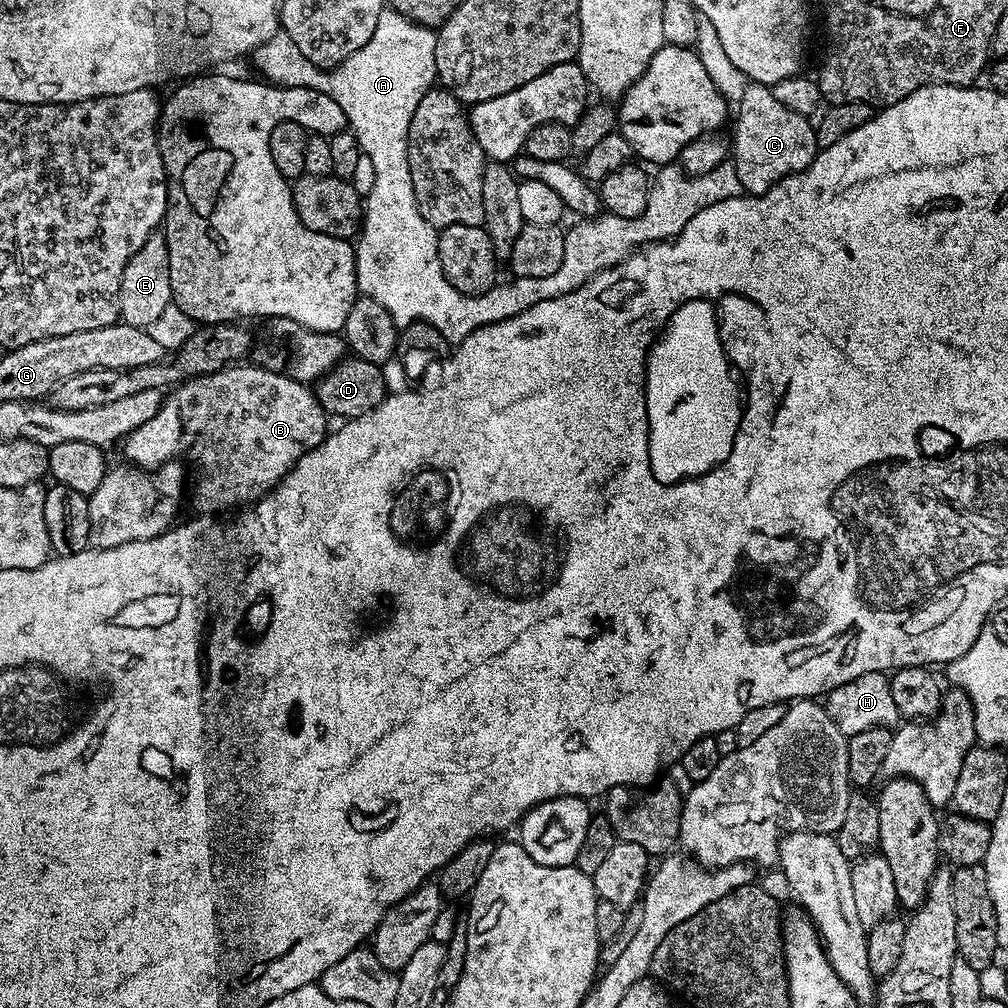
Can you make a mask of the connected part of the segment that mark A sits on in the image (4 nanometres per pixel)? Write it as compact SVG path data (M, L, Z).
M391 10L381 12L378 26L374 26L374 34L362 50L350 54L335 68L319 68L312 64L298 46L294 46L294 38L290 38L284 31L278 30L266 42L262 42L251 53L250 60L256 63L259 75L265 81L288 89L313 88L322 90L322 94L330 94L348 119L348 128L358 138L361 153L372 163L372 189L366 192L366 207L362 217L362 231L355 241L356 250L356 286L359 295L374 298L381 306L386 306L390 318L397 329L403 330L410 324L417 322L434 326L438 334L449 342L465 340L474 330L482 326L490 326L494 322L502 322L506 318L514 318L522 314L522 310L530 310L543 300L553 300L565 296L586 283L592 276L598 275L602 270L612 268L645 244L657 244L660 240L671 240L679 234L694 218L698 210L706 206L714 206L714 202L722 202L726 198L741 195L742 189L738 182L735 163L725 162L710 170L705 176L681 174L679 171L671 172L671 167L664 166L659 169L657 176L651 177L652 189L646 202L646 210L638 214L638 218L618 218L607 214L599 214L591 218L577 219L577 224L572 229L564 232L564 249L562 250L562 266L554 270L546 278L515 277L513 284L497 282L489 292L481 296L467 296L454 286L442 274L442 262L438 262L438 250L434 241L438 235L437 229L432 227L418 210L418 202L414 198L414 186L410 178L410 162L408 161L408 131L410 118L414 118L414 110L418 110L418 102L428 93L429 88L437 83L436 78L436 32L425 28L423 24L416 24L402 14Z

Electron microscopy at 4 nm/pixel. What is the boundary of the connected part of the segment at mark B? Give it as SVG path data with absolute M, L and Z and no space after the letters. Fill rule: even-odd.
M244 366L221 368L219 372L175 385L163 397L154 418L142 422L142 426L122 441L123 459L141 469L161 468L167 460L177 458L193 460L200 477L196 480L196 493L192 500L196 503L195 511L200 514L220 514L216 512L223 508L259 501L265 492L275 488L291 468L296 467L298 460L318 447L330 431L329 417L309 385L285 376L283 372L271 372L255 366L240 367Z

